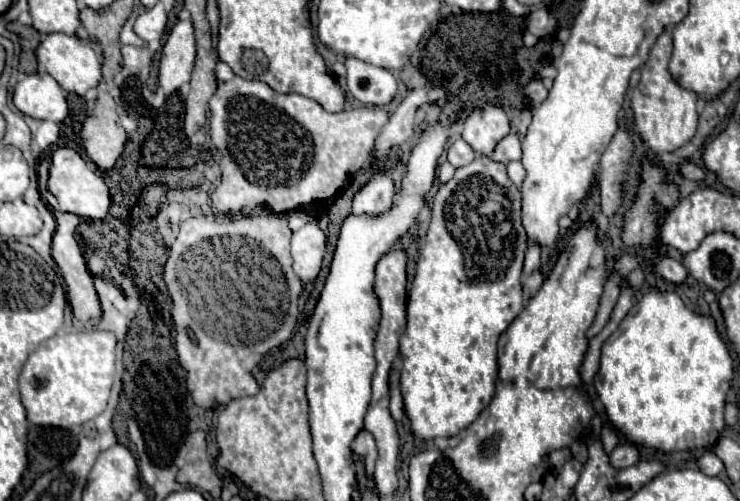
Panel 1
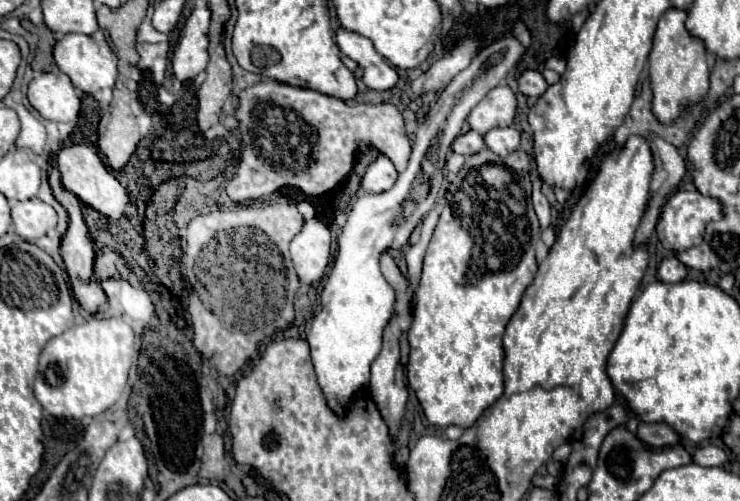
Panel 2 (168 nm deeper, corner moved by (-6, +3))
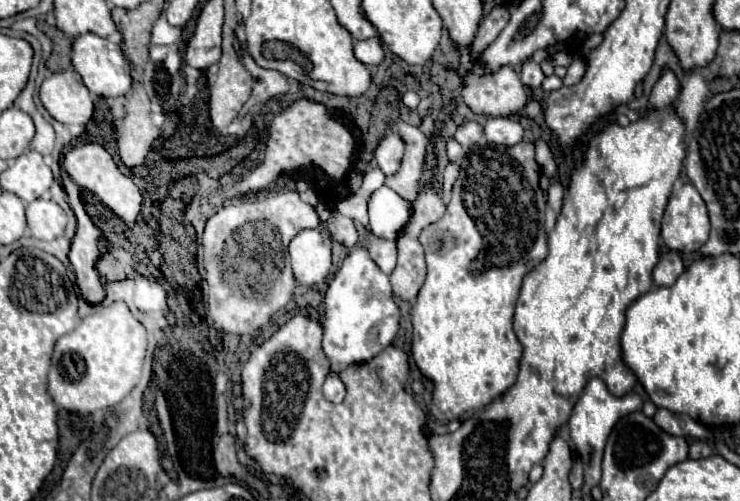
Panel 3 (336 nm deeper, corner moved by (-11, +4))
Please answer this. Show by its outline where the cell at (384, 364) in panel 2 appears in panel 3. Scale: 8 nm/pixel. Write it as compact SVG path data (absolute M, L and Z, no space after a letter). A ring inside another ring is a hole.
M367 230L361 246L367 248L367 252L369 252L369 256L373 258L373 262L375 262L385 274L391 274L391 272L393 272L395 262L397 262L397 248L395 248L395 242L393 242L393 240L379 238L379 236L375 236L375 234L371 234L371 232Z

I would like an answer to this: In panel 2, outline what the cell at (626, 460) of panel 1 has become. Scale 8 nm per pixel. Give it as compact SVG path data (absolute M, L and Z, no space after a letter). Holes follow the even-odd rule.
M640 423L638 425L638 433L636 437L650 445L650 447L664 447L664 445L674 445L678 441L678 435L666 427L664 423L654 423L654 425L648 425L648 423Z

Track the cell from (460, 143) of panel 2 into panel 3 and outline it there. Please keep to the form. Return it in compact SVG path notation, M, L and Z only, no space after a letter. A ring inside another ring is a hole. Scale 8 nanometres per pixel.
M469 120L469 122L463 122L457 132L455 132L455 140L463 146L463 148L471 148L475 142L479 142L479 138L483 136L483 128L481 124Z

